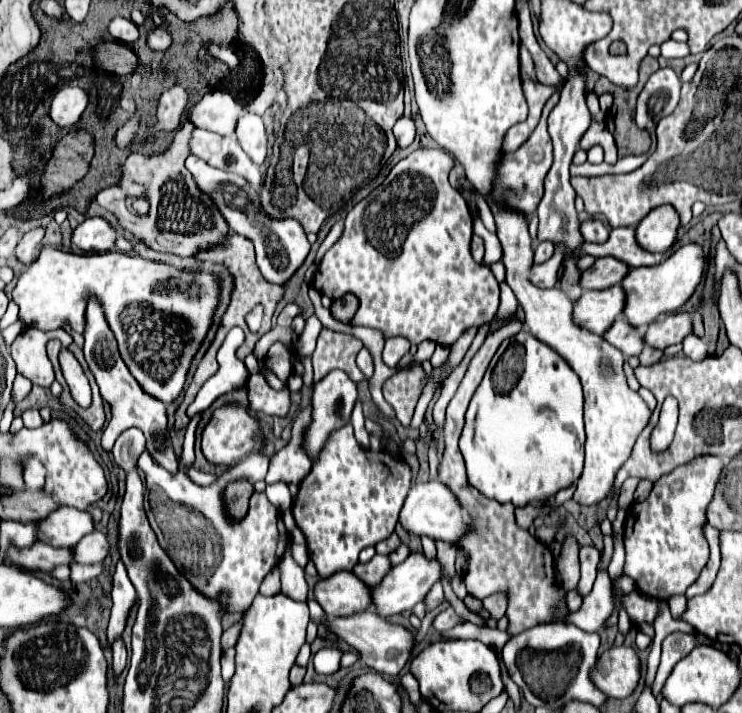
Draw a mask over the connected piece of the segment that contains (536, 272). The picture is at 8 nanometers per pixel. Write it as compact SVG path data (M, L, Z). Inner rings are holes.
M556 247L554 255L550 261L542 263L542 265L534 265L532 271L530 271L530 281L538 287L544 287L544 289L550 289L550 287L558 287L558 269L560 269L560 263L563 259L563 249Z

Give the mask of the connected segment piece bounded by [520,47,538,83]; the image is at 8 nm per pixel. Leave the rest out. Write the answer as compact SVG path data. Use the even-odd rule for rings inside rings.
M520 47L520 63L522 63L522 71L524 71L534 83L538 83L538 81L536 81L536 69L534 69L532 55L528 55L528 49L524 49L524 47Z

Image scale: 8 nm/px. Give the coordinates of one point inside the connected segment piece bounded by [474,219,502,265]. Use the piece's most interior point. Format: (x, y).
(493, 250)

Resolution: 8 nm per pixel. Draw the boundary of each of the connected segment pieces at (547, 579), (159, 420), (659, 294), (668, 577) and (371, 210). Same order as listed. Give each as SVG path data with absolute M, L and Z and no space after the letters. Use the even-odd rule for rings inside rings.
M510 319L508 323L502 323L496 331L492 331L486 337L482 347L472 357L468 371L466 371L456 395L452 397L452 401L446 409L446 423L444 423L446 451L444 451L442 461L440 461L440 479L456 493L456 497L462 501L462 505L466 505L468 511L474 513L474 517L476 517L474 523L476 523L478 531L464 537L464 541L460 541L460 547L470 555L470 565L468 565L468 571L464 575L466 589L472 597L478 597L478 599L484 599L484 597L498 593L498 591L506 591L508 597L510 597L510 605L508 605L510 627L508 627L508 631L512 635L518 635L518 633L522 633L522 631L526 631L534 625L548 623L558 615L564 615L566 613L566 607L562 603L564 591L556 583L554 557L552 557L550 549L542 541L532 537L526 529L520 529L516 525L516 517L514 517L516 507L512 503L500 505L498 501L484 497L482 493L478 493L474 487L468 485L466 471L464 471L464 459L462 459L458 441L460 441L460 433L464 429L464 415L466 415L468 403L470 403L476 387L480 385L480 381L482 381L482 377L488 369L492 353L496 353L496 349L500 347L500 343L504 339L516 335L520 329L522 329L520 319ZM554 607L560 607L560 609L554 613L552 611Z
M96 299L88 301L88 309L86 309L86 331L84 331L84 357L86 363L92 371L92 375L96 377L96 383L100 387L100 395L102 399L110 405L112 409L112 419L108 423L108 427L104 429L102 435L102 447L106 451L112 449L114 441L118 439L118 435L130 427L140 427L146 435L146 449L148 453L168 471L176 471L178 467L178 459L172 447L172 439L168 433L168 415L166 415L166 405L150 395L146 395L142 391L142 387L136 383L136 379L130 375L128 367L124 365L118 347L116 347L116 339L112 335L112 331L106 325L102 307Z
M688 243L674 251L666 261L654 267L636 267L630 269L630 273L624 277L622 287L626 291L626 307L624 307L624 317L638 329L648 327L658 315L662 313L674 313L678 311L696 291L700 285L704 273L708 269L708 259L698 243Z
M696 457L688 465L680 465L672 473L660 477L654 483L650 497L628 509L624 527L624 571L636 581L638 591L644 595L660 601L684 595L708 563L710 549L704 537L706 511L722 469L724 463L720 457Z
M416 149L406 159L398 161L384 183L346 215L344 235L320 261L312 285L330 299L354 293L360 299L360 309L352 325L380 329L386 337L402 335L416 345L426 339L440 345L452 345L464 329L480 327L494 319L498 311L498 281L490 267L478 265L470 255L472 213L462 195L452 189L448 181L452 169L454 159L446 151Z

